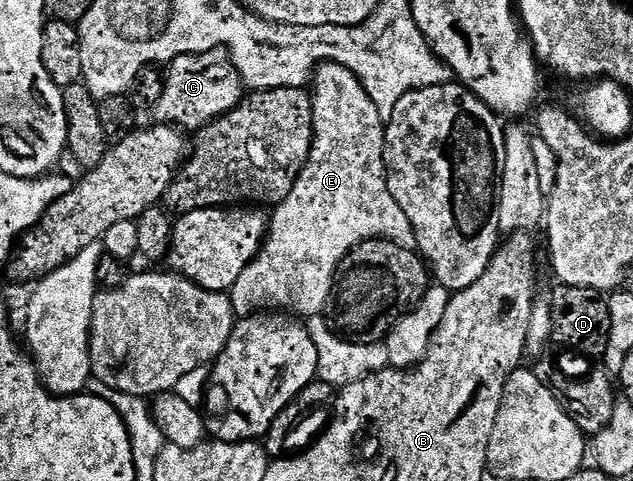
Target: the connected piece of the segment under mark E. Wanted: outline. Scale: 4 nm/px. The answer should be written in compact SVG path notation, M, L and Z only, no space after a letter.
M325 62L312 78L312 100L314 146L310 158L288 199L273 210L267 237L253 263L236 279L232 297L239 314L289 311L314 317L331 304L340 266L356 246L379 239L402 243L405 237L415 236L386 178L384 118L361 79L344 65Z

